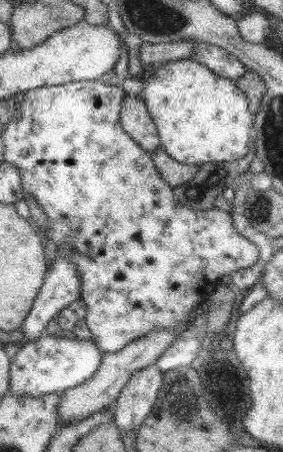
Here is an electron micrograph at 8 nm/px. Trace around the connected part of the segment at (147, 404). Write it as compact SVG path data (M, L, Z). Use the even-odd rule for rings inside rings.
M156 364L132 374L114 403L113 419L120 435L129 435L141 427L157 401L162 382L163 375Z

